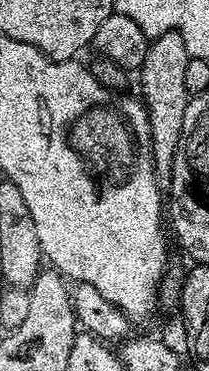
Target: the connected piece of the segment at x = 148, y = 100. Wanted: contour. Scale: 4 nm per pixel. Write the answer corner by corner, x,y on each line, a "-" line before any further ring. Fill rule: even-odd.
171,29
149,40
146,59
138,70
140,76
138,93
150,119
152,158
156,168
156,179
161,183
171,182
172,164
182,135
182,119
186,119
186,107
190,100
190,94
186,91
188,59
186,43
182,43
182,35
178,35
178,31

